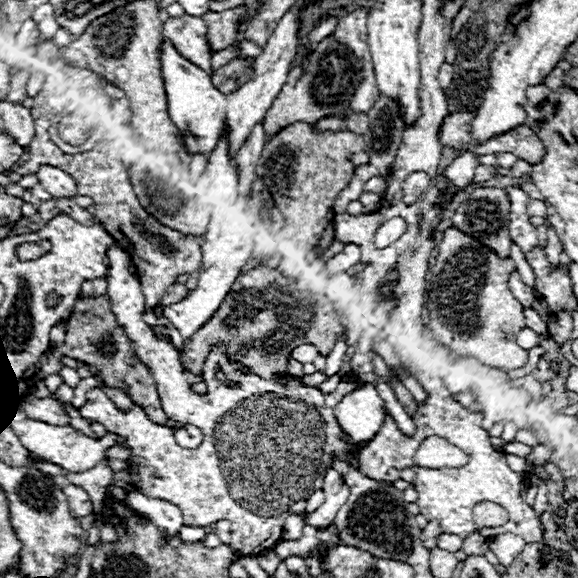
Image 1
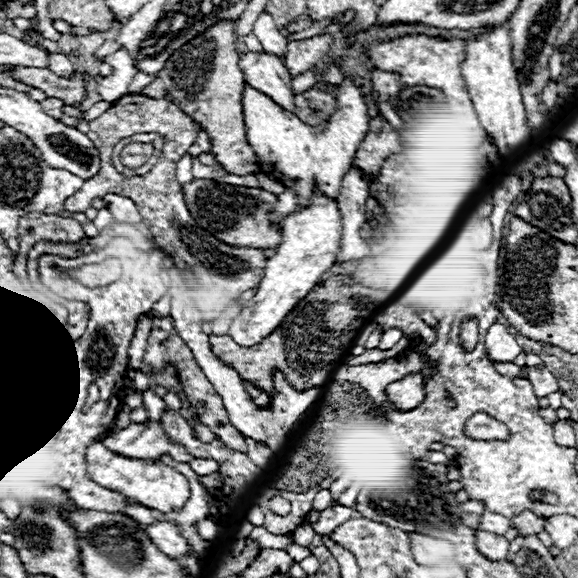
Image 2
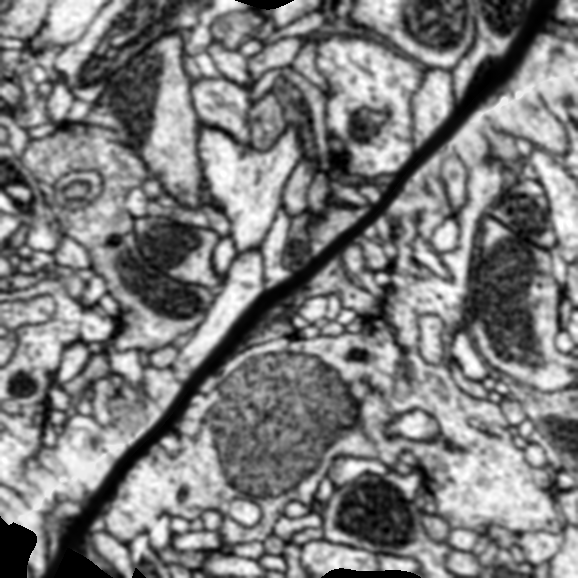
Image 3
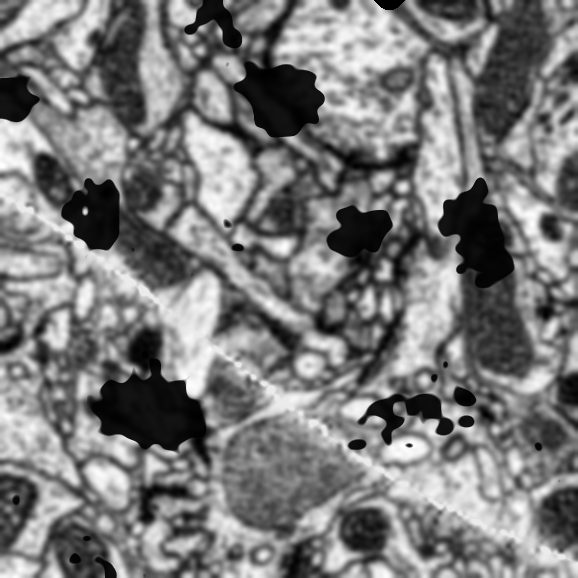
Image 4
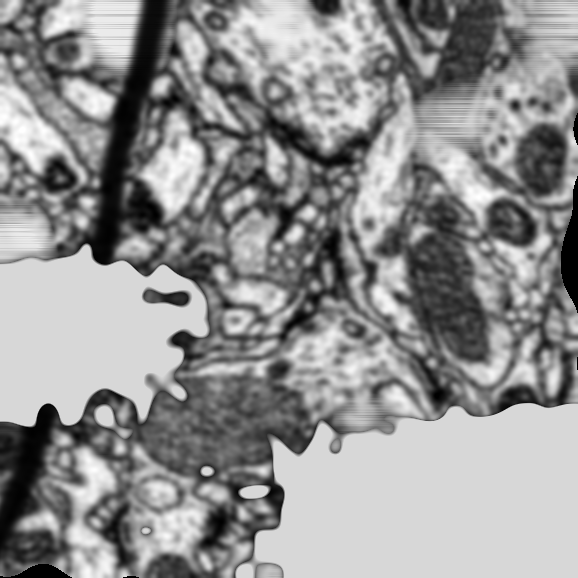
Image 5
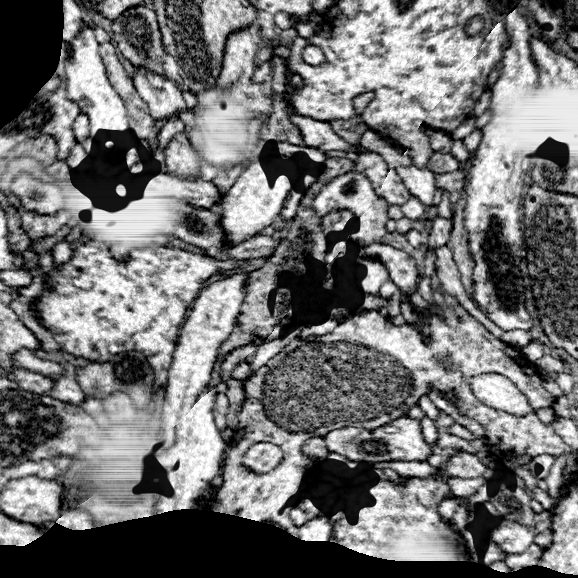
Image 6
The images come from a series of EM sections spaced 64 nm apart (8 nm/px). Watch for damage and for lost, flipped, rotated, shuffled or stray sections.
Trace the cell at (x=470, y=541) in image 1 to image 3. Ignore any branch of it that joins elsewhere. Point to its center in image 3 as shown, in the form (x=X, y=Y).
(x=505, y=538)

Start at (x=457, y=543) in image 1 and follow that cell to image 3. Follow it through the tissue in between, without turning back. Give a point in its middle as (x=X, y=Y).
(x=460, y=539)

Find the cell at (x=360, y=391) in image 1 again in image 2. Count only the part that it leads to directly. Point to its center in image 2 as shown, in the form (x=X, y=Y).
(x=407, y=393)

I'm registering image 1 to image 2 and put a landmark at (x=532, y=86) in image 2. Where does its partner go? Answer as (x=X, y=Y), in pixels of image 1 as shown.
(x=430, y=60)

